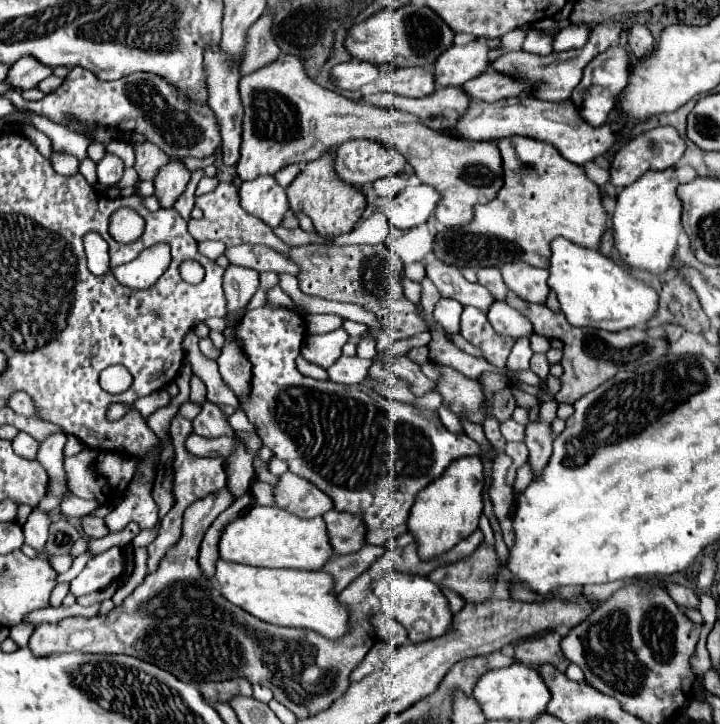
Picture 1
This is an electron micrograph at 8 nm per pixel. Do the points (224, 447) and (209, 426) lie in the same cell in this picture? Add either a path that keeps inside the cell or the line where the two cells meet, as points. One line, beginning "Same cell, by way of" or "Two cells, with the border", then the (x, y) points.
Two cells, with the border (193, 431), (196, 434), (203, 436), (204, 438), (234, 437)

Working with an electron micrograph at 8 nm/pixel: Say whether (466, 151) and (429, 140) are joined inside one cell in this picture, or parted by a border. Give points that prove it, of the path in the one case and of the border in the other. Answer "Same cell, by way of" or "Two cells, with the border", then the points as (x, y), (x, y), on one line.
Same cell, by way of (448, 146)

